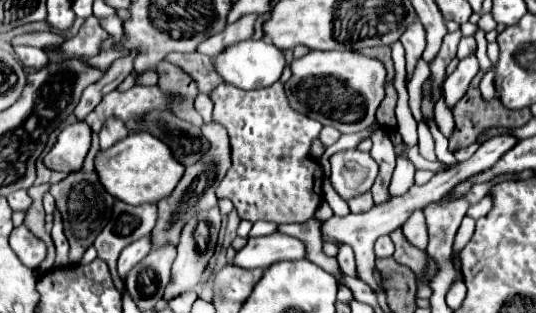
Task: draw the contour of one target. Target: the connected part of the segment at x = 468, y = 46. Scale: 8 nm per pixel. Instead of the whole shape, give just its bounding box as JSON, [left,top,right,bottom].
[457,37,475,59]

